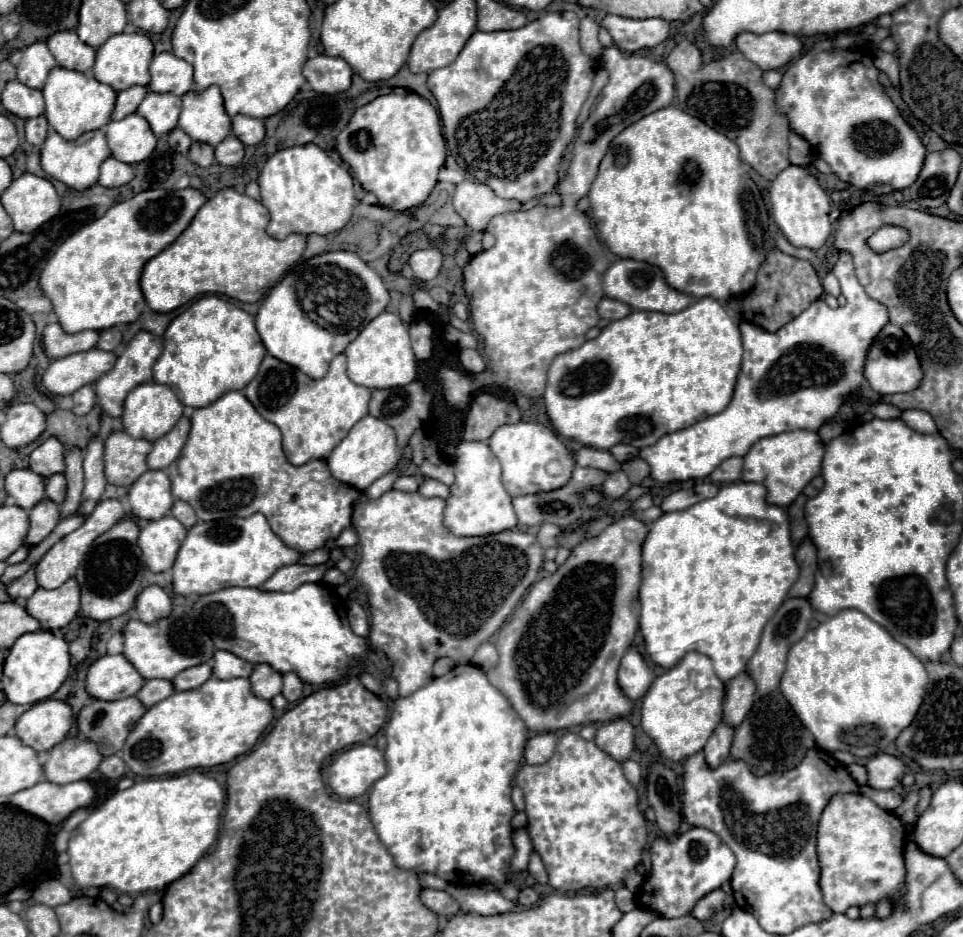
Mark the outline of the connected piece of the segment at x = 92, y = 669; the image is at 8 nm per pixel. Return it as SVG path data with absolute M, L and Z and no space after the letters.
M107 654L89 666L85 688L89 696L97 700L123 700L135 696L143 682L141 674L123 658L123 654Z

